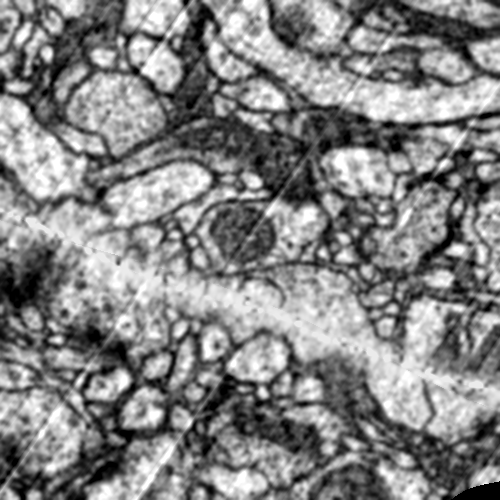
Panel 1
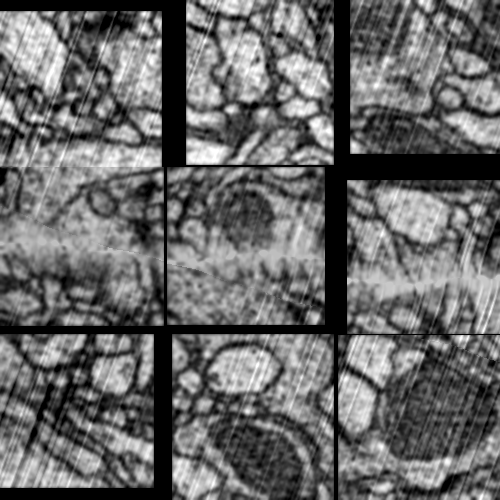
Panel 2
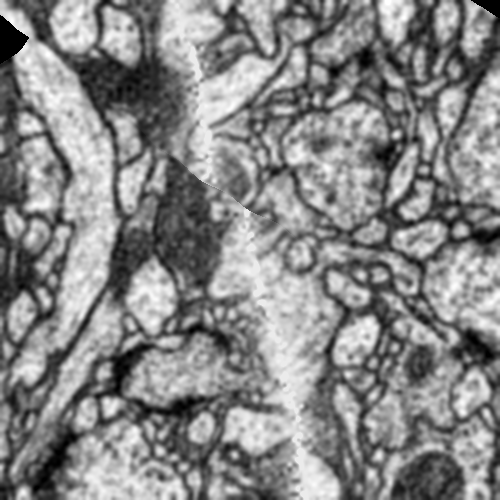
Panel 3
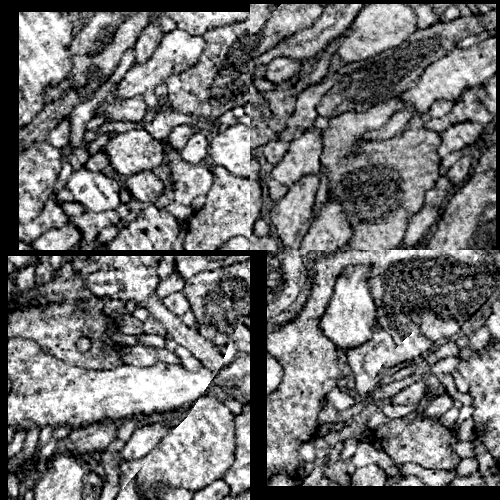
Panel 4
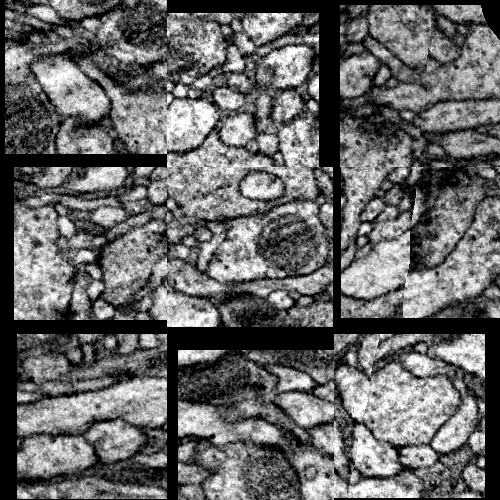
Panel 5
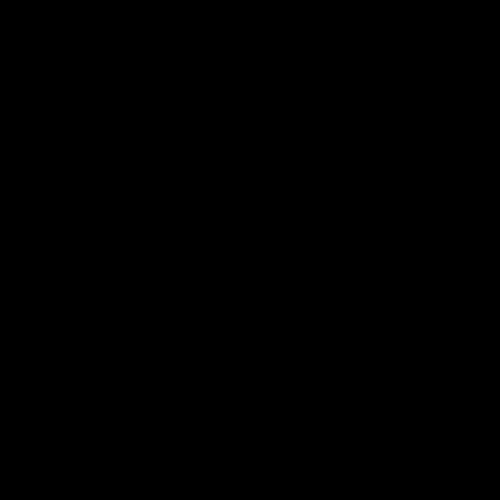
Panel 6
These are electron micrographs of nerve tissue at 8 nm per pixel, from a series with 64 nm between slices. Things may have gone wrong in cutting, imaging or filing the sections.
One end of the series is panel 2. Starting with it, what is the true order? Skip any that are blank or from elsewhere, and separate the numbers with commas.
2, 4, 5, 1, 3

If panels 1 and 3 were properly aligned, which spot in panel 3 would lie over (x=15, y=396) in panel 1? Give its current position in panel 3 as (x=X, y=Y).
(x=468, y=125)

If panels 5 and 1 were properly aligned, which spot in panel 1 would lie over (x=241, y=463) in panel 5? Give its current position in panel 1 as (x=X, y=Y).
(x=323, y=45)

